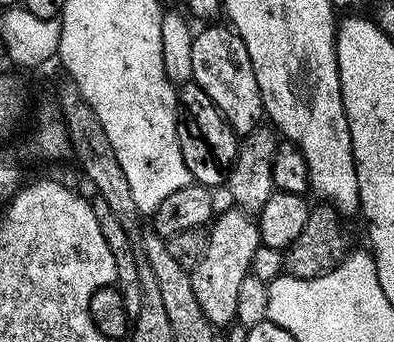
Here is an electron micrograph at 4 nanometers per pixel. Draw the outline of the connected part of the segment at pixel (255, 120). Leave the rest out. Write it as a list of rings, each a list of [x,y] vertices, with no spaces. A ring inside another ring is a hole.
[[[207,25],[204,31],[194,32],[191,40],[191,79],[201,85],[205,93],[209,93],[209,101],[217,105],[219,112],[227,118],[227,124],[235,130],[236,136],[242,137],[260,126],[265,115],[257,77],[253,73],[253,61],[249,61],[249,49],[245,49],[245,41],[234,29],[227,25],[211,26],[215,25]]]

